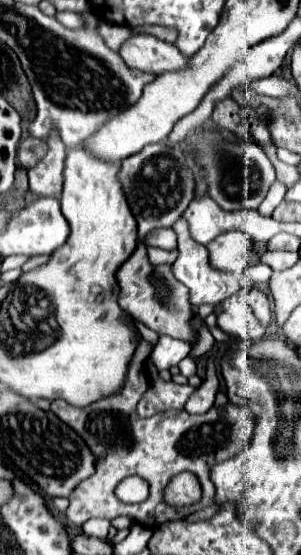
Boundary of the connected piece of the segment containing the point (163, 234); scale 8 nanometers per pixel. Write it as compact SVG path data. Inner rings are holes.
M160 228L156 230L156 234L150 234L146 238L148 246L158 246L164 250L176 250L176 234L172 228Z

